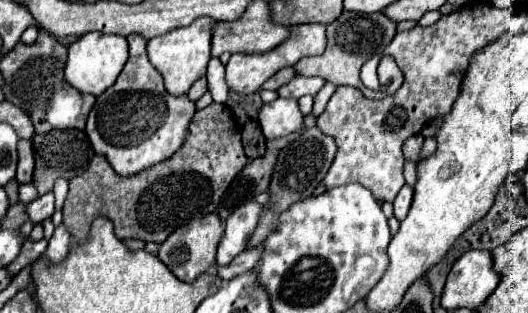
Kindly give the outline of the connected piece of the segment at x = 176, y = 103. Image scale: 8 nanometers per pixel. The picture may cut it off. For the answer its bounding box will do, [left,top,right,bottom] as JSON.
[85,34,195,176]

